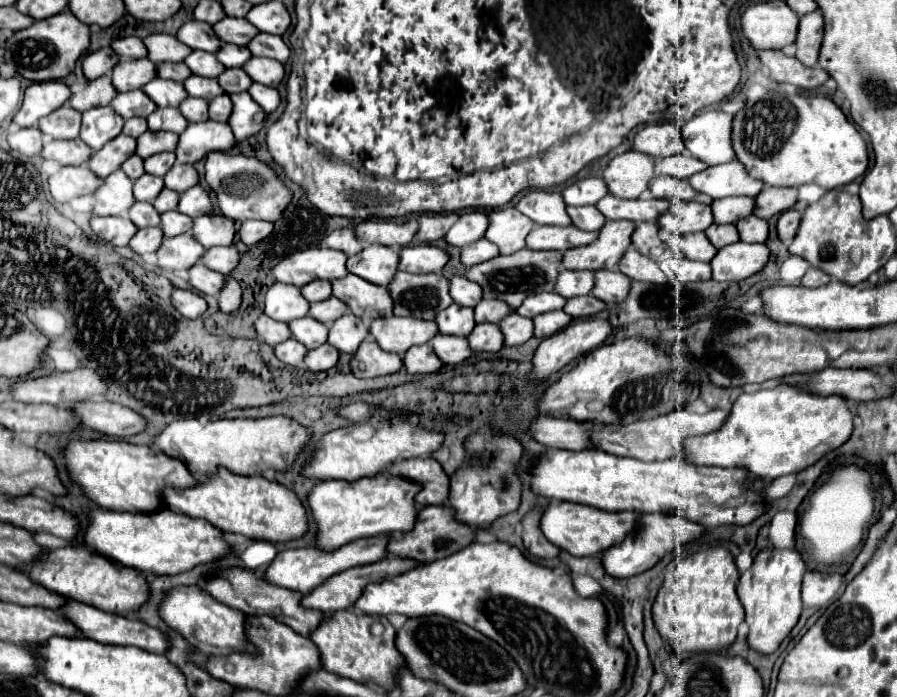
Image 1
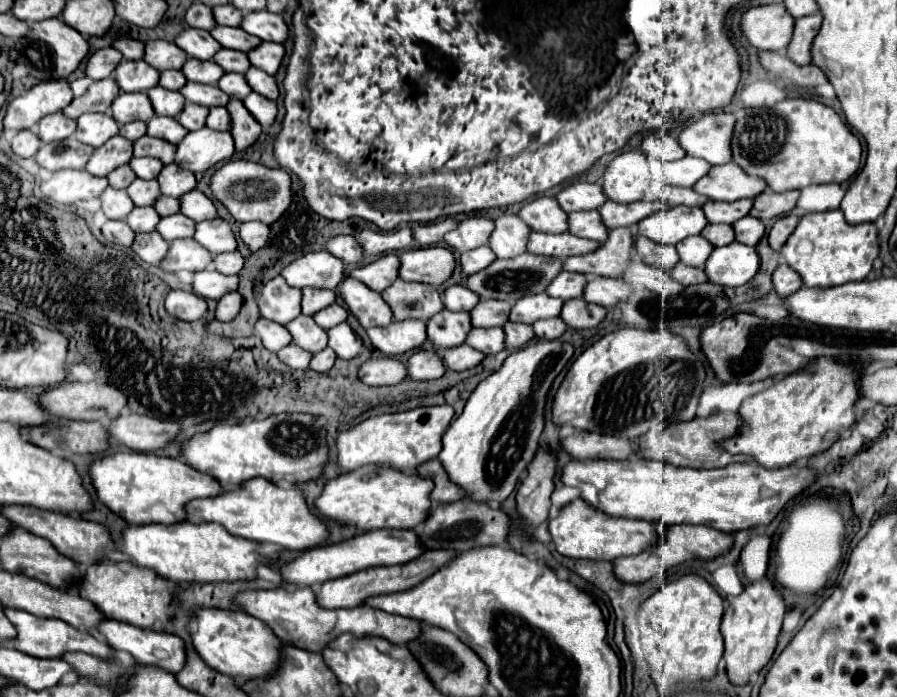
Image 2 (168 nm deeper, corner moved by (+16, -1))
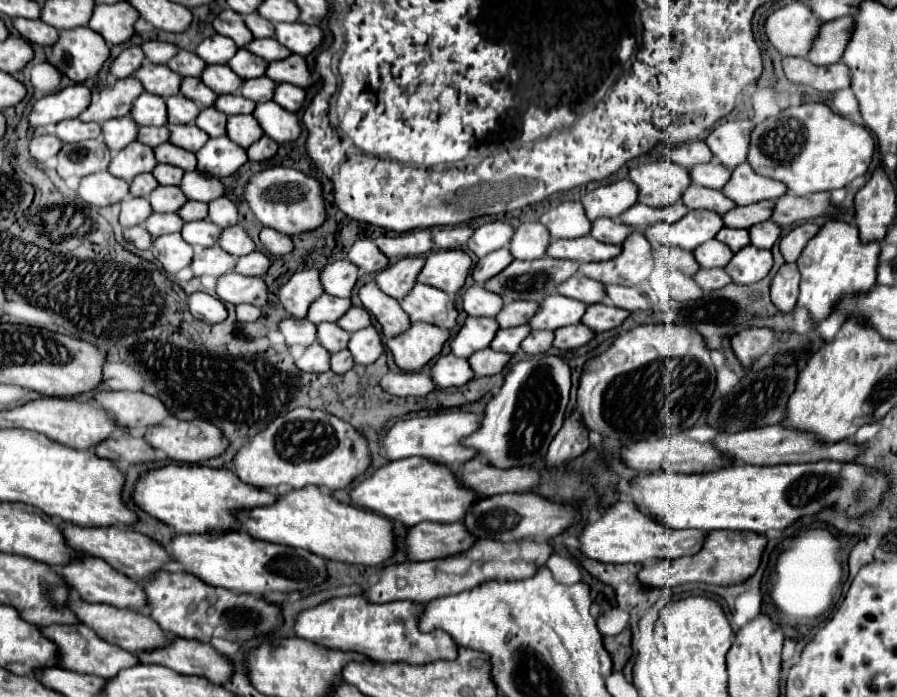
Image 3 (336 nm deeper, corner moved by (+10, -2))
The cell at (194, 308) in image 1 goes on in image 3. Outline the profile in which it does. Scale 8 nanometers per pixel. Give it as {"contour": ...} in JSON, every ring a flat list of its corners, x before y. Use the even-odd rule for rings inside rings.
{"contour":[[192,293,188,305,190,305,190,313,206,323,222,323,228,317,224,303,208,293]]}

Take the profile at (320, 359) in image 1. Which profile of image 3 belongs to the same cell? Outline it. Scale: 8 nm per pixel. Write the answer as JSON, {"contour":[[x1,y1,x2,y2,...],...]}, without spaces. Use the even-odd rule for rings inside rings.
{"contour":[[348,349,338,351,338,353,332,355,332,371,334,373,346,373,352,367,354,367,354,359,352,359,352,355,350,355]]}

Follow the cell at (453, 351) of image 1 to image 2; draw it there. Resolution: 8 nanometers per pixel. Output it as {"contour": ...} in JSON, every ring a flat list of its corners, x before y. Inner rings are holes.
{"contour":[[466,344,454,346,454,348,438,348,438,346,434,346,434,350,438,352,438,356,442,358,442,362,444,362,444,366,448,370,458,370,458,372,474,368,484,358,478,350,472,350]]}

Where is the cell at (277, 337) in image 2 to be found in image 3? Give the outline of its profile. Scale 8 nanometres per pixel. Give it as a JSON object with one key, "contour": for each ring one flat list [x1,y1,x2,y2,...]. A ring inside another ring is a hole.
{"contour":[[290,317,290,319,284,319,280,323,280,331,284,333,286,337,286,345,302,345,302,347,308,347,312,343,318,341,316,337,316,325,310,323,308,319,296,319,296,317]]}

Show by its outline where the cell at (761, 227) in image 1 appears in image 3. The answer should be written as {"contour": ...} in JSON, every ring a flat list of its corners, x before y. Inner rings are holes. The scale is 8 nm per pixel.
{"contour":[[766,221,760,225,754,225,748,229,750,231,750,241,758,249,772,249,772,245,778,241,782,227,774,221]]}

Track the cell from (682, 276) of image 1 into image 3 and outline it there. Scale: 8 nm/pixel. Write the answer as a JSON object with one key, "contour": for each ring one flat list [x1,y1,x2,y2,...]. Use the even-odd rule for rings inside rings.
{"contour":[[700,269,698,275,694,275,694,281,704,289,704,291,716,291,732,283,732,277,726,275,724,269]]}

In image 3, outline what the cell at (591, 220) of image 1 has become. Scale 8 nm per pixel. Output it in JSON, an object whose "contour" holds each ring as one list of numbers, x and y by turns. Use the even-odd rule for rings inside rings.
{"contour":[[596,219,592,223,592,237,602,241,602,243,612,243,612,245,622,245,626,241,628,235,632,235,634,231,640,231,640,229,634,229,630,225,624,225,624,223,618,223,614,219]]}

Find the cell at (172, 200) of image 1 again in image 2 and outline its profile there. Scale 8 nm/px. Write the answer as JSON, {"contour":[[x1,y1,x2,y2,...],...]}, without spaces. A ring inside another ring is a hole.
{"contour":[[160,196,160,198,154,202,154,210,156,210,160,216,170,216,170,214,176,214,176,212,180,210,180,206,178,206,178,198]]}

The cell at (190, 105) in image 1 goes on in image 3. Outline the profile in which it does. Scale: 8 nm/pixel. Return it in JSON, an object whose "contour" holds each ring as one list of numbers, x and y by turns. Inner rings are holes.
{"contour":[[202,109,202,113,196,119,196,125,210,137,222,137,226,135,226,119,228,117,218,109]]}

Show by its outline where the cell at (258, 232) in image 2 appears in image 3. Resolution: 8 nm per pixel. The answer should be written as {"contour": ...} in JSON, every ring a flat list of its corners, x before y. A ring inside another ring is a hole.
{"contour":[[264,229,264,231,260,233,260,241,262,241,262,243,268,247,268,251,274,253,274,255,286,255,286,253,290,253,290,251,294,249,292,239,286,237,286,235,282,235,282,233,278,233,278,231,274,231,274,229]]}

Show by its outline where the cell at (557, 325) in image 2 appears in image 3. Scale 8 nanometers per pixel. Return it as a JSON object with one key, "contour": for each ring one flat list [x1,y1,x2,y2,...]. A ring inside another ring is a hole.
{"contour":[[582,323,578,325,570,325,570,327,562,327,558,331,554,331,556,339,554,339,554,347,558,349,578,349,582,345,588,345,594,339,594,331]]}

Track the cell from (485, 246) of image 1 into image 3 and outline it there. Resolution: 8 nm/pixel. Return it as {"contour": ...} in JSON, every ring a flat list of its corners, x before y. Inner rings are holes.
{"contour":[[498,249,486,257,482,257,478,263,476,263,476,269,474,269,474,281,478,285,484,285,486,281,490,281,492,277,496,277,500,271,504,271,510,263,514,261,514,257,510,255,508,249]]}

